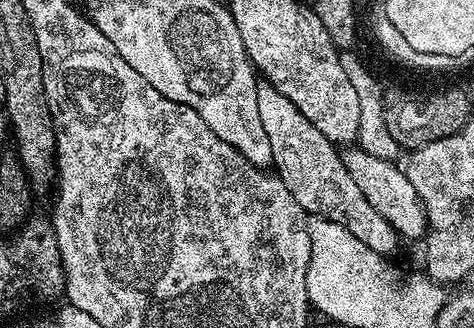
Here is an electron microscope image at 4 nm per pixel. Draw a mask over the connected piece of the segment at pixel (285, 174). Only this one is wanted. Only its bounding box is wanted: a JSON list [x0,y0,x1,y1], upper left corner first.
[257,82,402,257]

